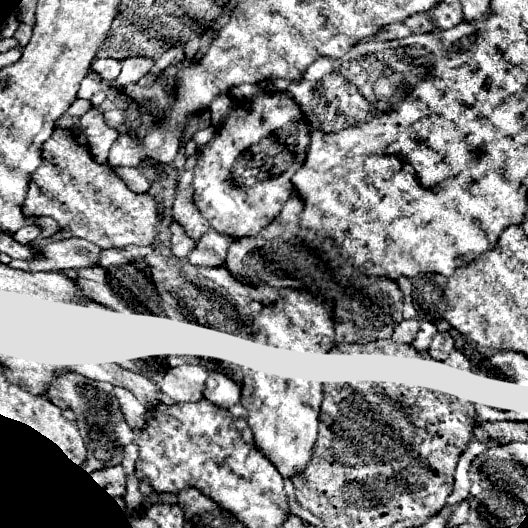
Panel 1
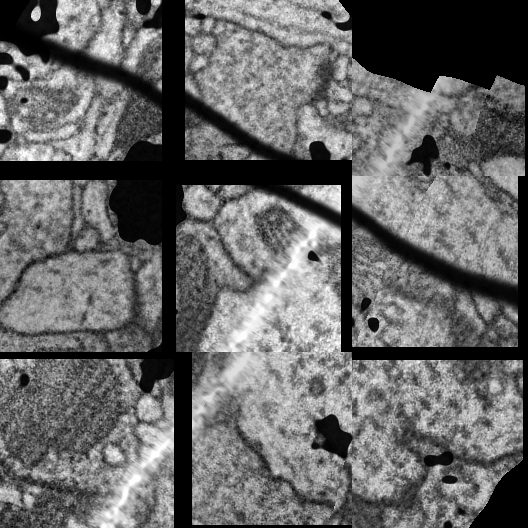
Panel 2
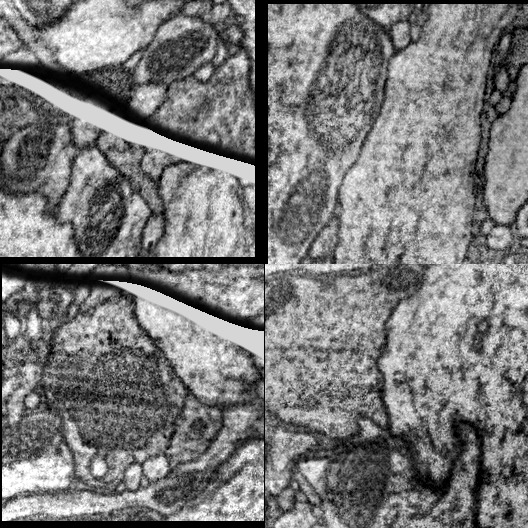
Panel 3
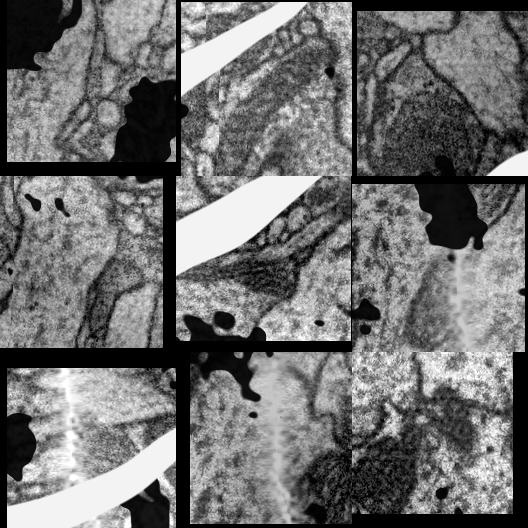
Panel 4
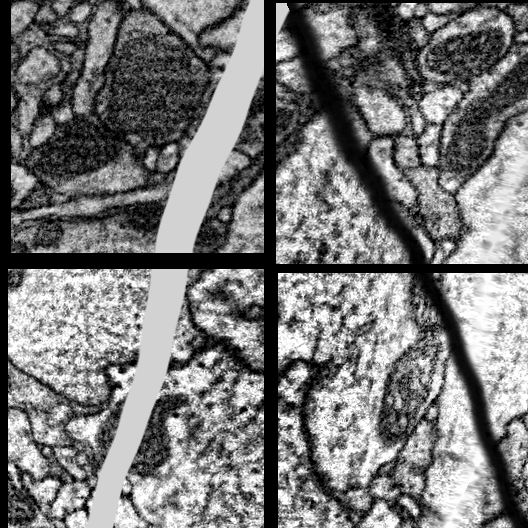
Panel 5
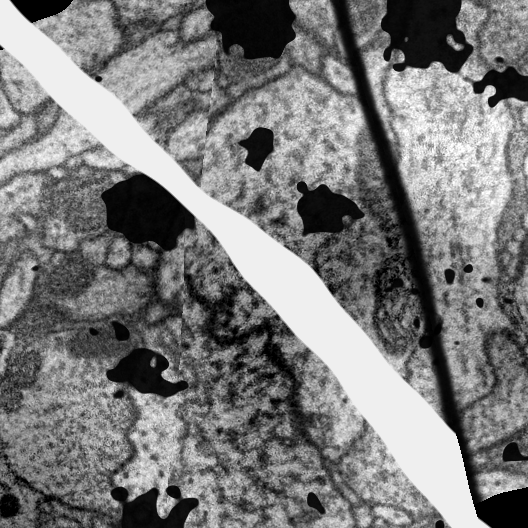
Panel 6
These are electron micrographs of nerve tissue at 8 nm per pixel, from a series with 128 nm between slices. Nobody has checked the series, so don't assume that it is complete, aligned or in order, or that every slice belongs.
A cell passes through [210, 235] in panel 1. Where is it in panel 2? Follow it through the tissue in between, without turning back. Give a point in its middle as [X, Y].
[201, 202]

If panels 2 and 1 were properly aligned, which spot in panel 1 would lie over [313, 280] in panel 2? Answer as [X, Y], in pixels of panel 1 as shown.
[314, 159]

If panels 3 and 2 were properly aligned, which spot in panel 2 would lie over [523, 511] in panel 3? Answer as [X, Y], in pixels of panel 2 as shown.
[474, 396]

